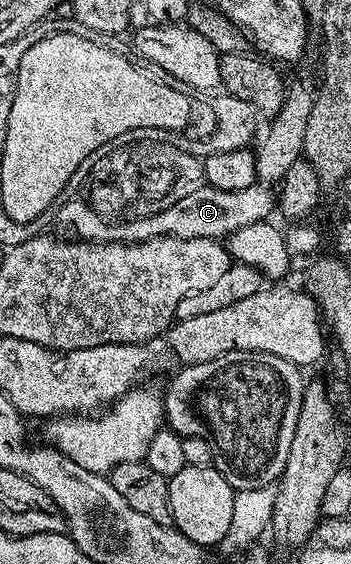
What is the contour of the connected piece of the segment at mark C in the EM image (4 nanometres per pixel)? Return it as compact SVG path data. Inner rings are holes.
M261 181L252 183L245 189L234 191L224 191L218 187L202 185L199 189L195 189L195 193L187 193L187 197L175 201L175 205L163 209L162 212L139 219L117 221L112 225L98 215L84 198L81 198L82 200L67 199L56 208L58 221L69 231L77 230L82 240L107 243L146 243L148 239L157 239L160 235L170 235L176 239L221 241L235 229L241 229L243 225L268 220L272 216L269 214L275 211L274 188Z

